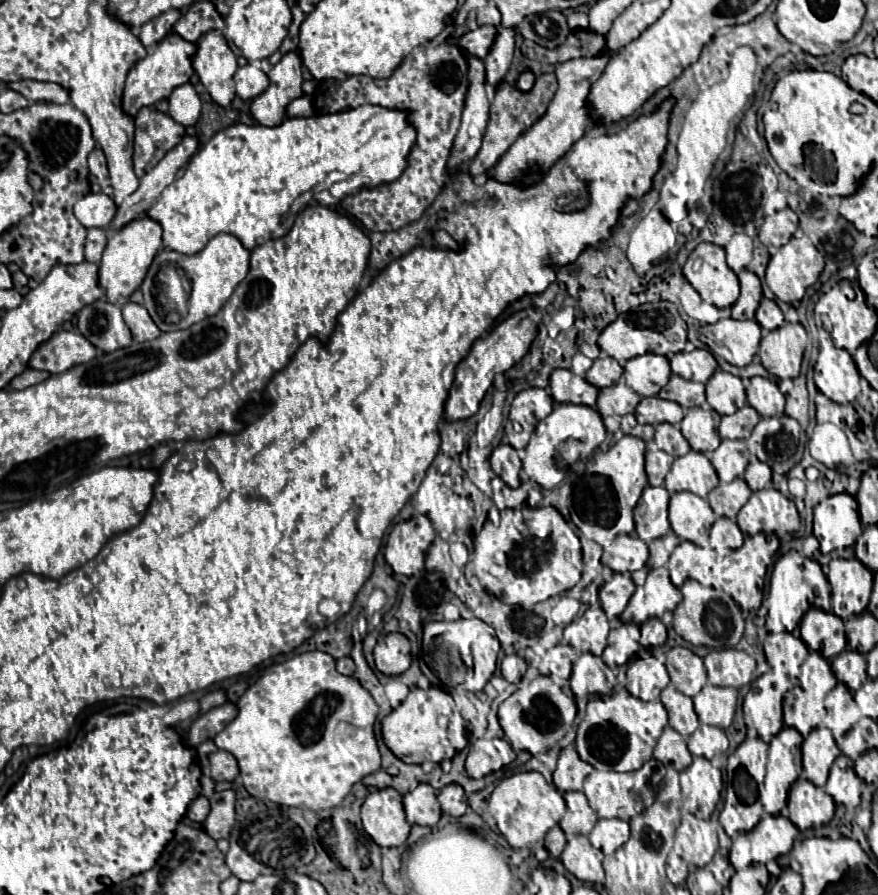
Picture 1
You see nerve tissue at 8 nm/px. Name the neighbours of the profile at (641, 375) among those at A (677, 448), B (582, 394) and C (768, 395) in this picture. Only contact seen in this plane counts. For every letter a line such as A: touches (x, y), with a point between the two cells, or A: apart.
A: apart
B: apart
C: apart

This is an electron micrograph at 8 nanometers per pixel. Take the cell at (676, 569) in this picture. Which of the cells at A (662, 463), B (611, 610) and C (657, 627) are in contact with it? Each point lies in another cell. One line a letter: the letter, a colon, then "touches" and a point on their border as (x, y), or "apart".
A: apart
B: apart
C: apart

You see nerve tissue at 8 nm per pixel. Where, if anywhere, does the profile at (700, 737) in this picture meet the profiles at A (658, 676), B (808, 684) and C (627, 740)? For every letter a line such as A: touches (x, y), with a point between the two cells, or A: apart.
A: apart
B: apart
C: apart

